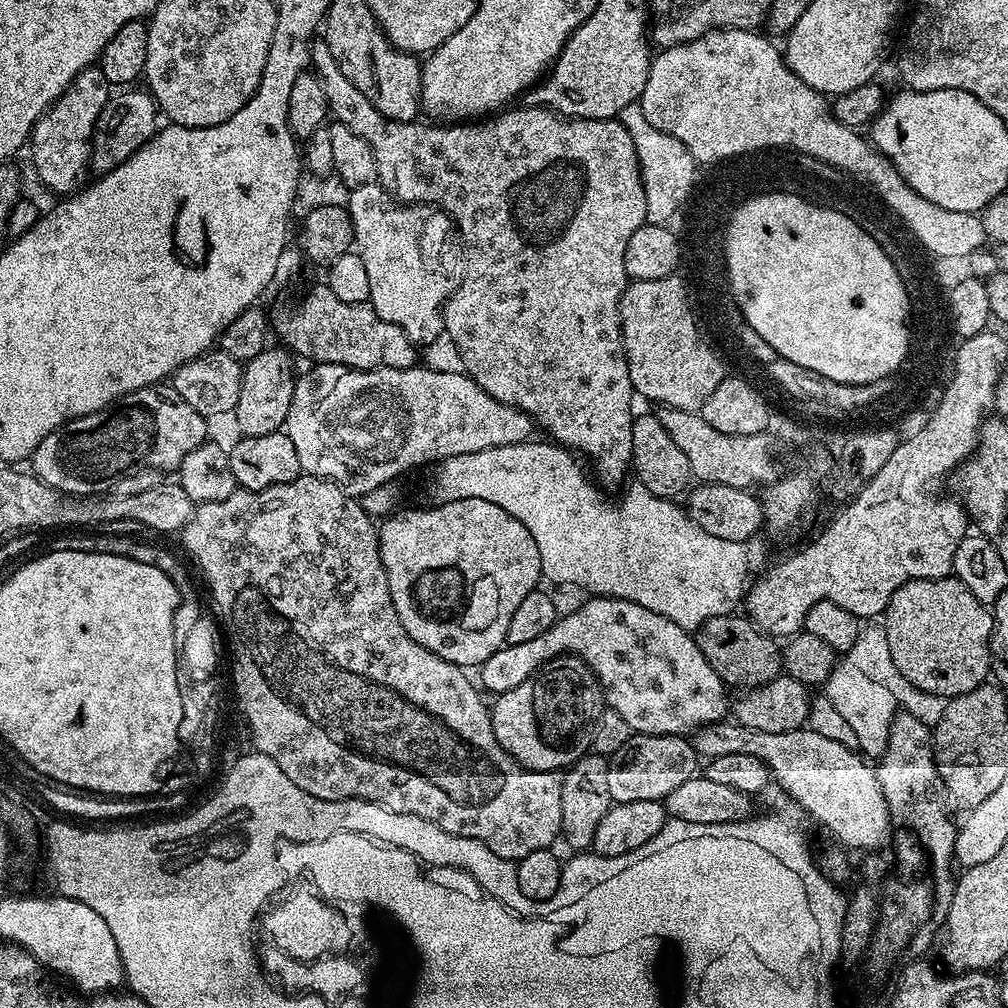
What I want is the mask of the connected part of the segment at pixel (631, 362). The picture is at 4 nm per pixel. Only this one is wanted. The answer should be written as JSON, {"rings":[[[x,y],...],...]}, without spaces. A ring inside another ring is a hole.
{"rings":[[[673,274],[666,278],[631,281],[620,299],[620,329],[624,335],[624,353],[633,393],[637,397],[645,396],[646,399],[653,400],[656,406],[699,412],[706,398],[710,398],[710,394],[718,390],[718,382],[722,382],[720,364],[695,338],[696,332],[693,331],[688,314],[686,283],[678,277],[679,275]]]}

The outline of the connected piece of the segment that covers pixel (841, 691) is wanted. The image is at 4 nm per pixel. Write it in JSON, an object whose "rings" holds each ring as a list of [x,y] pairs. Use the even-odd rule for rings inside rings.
{"rings":[[[847,662],[837,663],[828,676],[828,683],[823,685],[822,692],[854,730],[858,737],[859,751],[868,758],[883,756],[890,738],[890,726],[898,711],[894,695],[881,683],[875,683],[873,679],[869,679],[869,675],[862,674],[862,671],[856,670]]]}

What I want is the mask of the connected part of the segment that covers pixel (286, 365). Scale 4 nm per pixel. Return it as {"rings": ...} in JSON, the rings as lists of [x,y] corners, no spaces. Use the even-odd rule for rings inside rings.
{"rings":[[[269,346],[262,354],[258,354],[243,365],[241,393],[234,411],[234,419],[236,418],[236,424],[240,427],[238,430],[240,436],[270,434],[285,427],[297,377],[292,374],[293,357],[283,347],[280,348]]]}

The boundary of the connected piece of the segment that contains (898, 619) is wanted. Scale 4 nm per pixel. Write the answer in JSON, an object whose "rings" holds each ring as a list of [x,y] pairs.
{"rings":[[[955,575],[944,576],[941,580],[906,582],[906,586],[893,594],[888,609],[882,613],[882,625],[896,671],[918,690],[947,698],[966,694],[989,679],[992,672],[992,623],[993,613],[989,605],[978,602],[978,598],[974,598]]]}

